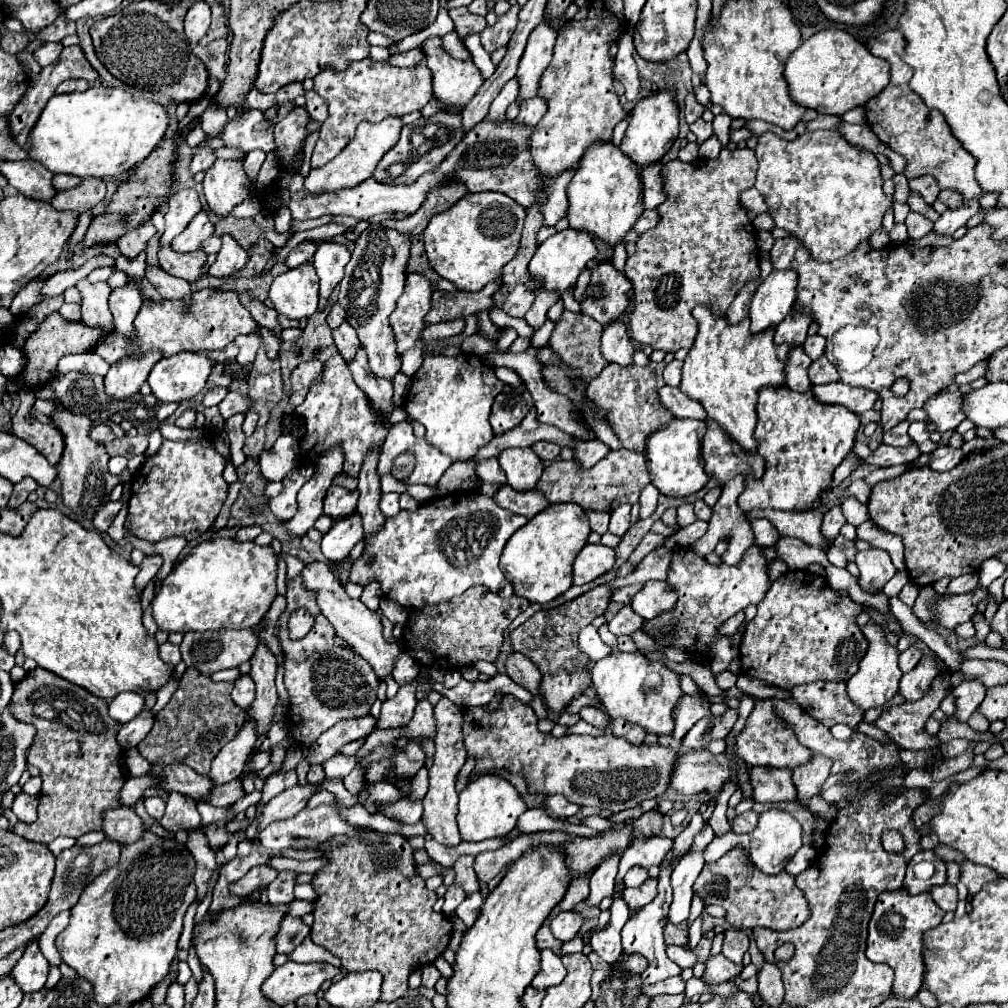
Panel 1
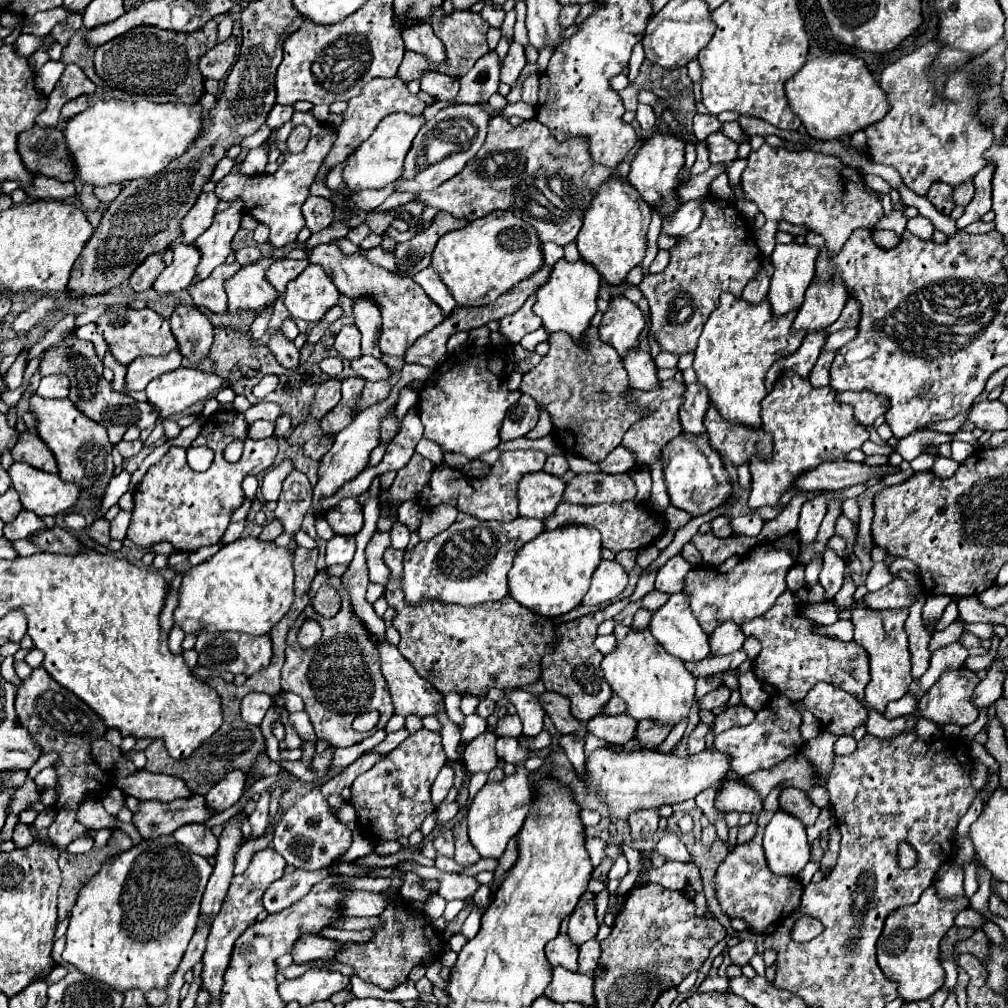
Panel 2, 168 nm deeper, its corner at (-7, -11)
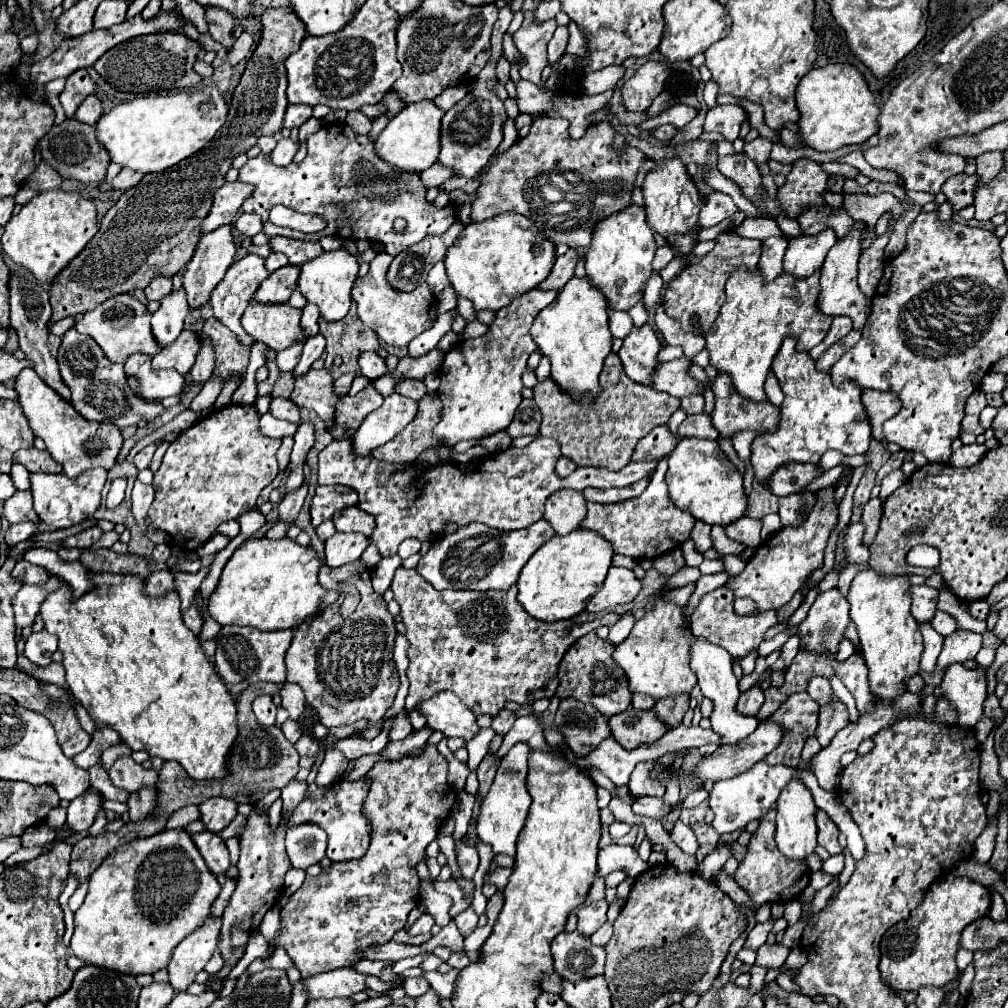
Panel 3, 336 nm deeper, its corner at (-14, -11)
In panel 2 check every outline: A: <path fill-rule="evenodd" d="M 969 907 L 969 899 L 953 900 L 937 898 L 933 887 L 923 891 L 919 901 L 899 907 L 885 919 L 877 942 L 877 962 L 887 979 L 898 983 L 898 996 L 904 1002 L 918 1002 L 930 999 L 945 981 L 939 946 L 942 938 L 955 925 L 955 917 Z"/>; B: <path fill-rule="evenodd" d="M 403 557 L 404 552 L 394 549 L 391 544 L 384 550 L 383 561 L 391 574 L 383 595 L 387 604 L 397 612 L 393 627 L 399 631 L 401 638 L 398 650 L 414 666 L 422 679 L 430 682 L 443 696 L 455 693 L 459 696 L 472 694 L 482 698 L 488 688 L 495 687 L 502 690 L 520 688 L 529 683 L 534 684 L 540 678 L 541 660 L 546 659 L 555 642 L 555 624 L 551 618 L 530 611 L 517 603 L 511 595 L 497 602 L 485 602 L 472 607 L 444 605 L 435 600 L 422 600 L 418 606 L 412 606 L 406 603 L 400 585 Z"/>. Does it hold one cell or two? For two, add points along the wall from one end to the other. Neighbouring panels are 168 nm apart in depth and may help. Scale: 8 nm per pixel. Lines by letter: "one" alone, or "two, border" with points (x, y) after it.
A: one
B: one

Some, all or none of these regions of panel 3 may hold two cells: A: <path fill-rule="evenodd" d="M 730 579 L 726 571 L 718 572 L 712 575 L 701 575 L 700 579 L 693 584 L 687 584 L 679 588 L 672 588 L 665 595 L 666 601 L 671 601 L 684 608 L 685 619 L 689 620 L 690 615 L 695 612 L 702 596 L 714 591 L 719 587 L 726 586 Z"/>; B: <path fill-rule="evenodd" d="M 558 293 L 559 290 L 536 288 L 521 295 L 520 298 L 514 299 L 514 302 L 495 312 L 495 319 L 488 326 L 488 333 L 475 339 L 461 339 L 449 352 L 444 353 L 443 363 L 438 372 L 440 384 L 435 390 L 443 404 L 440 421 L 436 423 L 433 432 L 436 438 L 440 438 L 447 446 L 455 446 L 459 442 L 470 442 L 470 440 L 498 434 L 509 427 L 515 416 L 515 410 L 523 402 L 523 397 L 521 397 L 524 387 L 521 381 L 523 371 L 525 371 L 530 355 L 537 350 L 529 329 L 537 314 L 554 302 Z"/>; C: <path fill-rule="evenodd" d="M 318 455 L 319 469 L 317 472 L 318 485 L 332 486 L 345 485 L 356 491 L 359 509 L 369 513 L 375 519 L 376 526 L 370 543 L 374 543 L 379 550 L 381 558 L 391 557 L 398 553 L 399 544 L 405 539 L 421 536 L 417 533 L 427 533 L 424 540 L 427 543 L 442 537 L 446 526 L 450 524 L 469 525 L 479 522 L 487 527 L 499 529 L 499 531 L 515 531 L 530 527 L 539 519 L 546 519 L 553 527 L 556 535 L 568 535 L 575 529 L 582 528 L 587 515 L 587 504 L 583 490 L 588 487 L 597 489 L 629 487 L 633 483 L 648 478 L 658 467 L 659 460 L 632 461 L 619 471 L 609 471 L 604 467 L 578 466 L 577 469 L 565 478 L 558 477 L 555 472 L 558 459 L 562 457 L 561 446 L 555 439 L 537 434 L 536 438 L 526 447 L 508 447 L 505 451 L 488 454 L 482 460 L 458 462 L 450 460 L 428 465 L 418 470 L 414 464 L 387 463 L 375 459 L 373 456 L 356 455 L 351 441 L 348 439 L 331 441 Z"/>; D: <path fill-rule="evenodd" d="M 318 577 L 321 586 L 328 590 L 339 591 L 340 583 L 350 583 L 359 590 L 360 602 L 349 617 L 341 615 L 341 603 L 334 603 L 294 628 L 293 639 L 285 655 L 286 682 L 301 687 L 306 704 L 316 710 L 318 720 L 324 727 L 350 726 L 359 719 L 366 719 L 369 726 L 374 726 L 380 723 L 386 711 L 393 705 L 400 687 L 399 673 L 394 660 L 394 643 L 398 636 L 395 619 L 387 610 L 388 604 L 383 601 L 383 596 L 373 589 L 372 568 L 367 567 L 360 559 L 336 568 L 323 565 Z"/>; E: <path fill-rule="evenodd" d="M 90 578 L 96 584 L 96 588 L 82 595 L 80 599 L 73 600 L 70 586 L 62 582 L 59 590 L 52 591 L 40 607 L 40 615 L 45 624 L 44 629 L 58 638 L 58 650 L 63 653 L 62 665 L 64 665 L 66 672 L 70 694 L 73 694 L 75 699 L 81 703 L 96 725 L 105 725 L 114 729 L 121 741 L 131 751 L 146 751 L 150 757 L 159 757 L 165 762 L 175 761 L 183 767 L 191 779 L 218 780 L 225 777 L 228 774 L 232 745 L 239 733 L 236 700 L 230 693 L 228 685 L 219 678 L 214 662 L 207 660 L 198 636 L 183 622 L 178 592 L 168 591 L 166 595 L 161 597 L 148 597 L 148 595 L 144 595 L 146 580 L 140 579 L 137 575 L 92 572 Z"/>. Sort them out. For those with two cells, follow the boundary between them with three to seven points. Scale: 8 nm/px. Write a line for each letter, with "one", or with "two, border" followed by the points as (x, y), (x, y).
A: two, border (696, 583), (694, 590), (687, 599), (685, 607)
B: one
C: two, border (581, 492), (573, 488), (557, 490), (544, 503), (544, 517)
D: one
E: one

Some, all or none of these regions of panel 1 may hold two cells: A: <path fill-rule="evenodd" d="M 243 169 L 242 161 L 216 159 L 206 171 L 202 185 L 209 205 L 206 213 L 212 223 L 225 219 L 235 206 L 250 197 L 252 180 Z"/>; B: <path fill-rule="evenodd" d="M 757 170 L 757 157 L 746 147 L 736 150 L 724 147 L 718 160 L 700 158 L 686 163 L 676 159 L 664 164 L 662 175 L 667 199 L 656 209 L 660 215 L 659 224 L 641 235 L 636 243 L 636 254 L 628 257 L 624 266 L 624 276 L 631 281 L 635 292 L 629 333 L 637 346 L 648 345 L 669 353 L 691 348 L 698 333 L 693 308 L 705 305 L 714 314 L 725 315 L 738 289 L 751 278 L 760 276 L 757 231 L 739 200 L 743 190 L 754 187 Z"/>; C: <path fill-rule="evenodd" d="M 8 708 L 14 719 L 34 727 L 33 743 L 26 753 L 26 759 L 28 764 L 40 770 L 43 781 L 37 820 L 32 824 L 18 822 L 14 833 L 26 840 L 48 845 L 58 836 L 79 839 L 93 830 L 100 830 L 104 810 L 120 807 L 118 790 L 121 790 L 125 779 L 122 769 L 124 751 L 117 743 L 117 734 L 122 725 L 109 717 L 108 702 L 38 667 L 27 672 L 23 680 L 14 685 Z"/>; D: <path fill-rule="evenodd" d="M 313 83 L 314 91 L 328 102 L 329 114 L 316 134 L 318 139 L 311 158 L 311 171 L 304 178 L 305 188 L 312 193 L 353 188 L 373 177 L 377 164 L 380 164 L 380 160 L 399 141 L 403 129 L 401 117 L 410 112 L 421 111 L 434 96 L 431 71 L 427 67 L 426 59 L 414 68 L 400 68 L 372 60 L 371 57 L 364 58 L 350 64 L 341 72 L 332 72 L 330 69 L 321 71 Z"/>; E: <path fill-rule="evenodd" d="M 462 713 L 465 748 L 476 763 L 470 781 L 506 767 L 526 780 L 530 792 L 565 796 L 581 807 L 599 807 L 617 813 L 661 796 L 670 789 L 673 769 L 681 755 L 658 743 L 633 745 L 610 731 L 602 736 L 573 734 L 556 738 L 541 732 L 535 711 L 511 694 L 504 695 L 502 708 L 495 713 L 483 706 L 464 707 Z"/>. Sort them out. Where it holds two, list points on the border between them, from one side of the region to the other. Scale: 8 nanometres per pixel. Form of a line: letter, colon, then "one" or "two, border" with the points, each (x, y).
A: one
B: one
C: one
D: two, border (400, 117), (388, 115), (376, 121), (363, 120), (337, 155), (321, 167), (311, 169)
E: one

